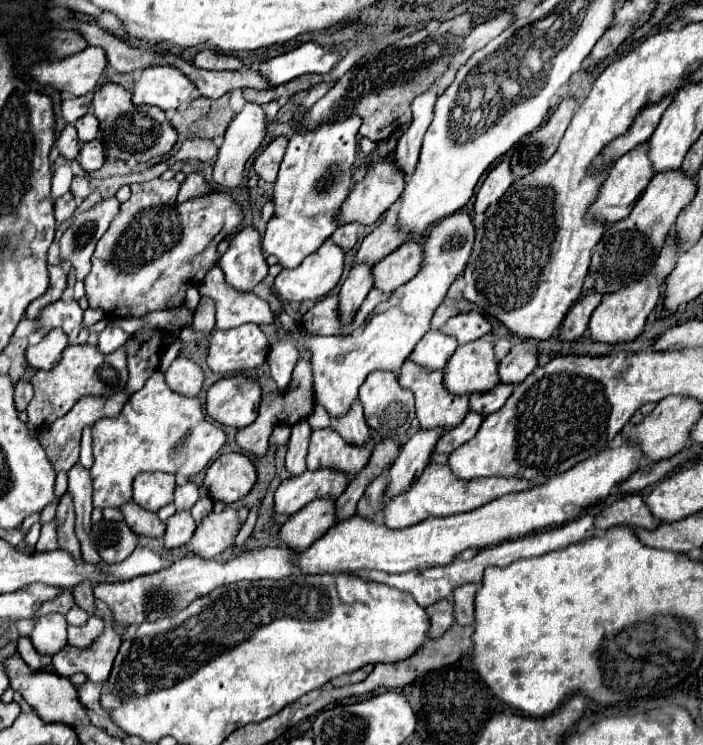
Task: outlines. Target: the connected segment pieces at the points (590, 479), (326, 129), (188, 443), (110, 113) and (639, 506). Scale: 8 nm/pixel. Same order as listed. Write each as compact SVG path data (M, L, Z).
M622 444L620 448L604 450L596 458L576 464L568 472L550 478L542 486L500 496L498 500L476 508L474 512L446 516L442 520L424 520L422 524L414 524L402 530L390 530L384 524L352 516L334 524L310 548L302 552L292 550L294 564L298 564L302 574L336 574L358 570L382 570L394 574L450 564L466 548L488 548L510 538L522 538L546 526L560 526L574 520L584 508L604 500L616 484L636 472L640 462L640 448L634 444Z
M350 116L338 124L322 124L304 134L296 132L290 138L274 186L274 216L262 242L262 248L274 254L284 268L296 268L338 228L338 210L352 188L360 124L360 116Z
M154 372L144 388L134 392L114 418L102 418L94 426L94 506L120 508L132 500L132 480L140 472L170 472L194 476L208 466L226 442L226 434L206 420L202 404L194 396L172 392L162 372Z
M104 84L92 100L96 118L100 120L100 134L108 158L124 162L148 162L154 156L168 154L176 144L176 130L166 120L164 112L154 106L134 106L130 102L130 92L118 84Z
M628 494L620 500L616 500L612 506L598 512L596 520L594 520L596 530L608 530L608 528L620 526L620 524L642 526L646 530L654 530L658 526L658 520L654 520L654 516L650 514L642 496Z

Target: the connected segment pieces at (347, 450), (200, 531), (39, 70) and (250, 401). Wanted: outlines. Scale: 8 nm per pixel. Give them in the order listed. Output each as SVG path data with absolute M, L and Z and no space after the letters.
M332 428L312 430L306 466L308 470L334 468L354 476L356 472L362 470L362 464L368 462L372 448L374 448L372 438L366 444L356 446L356 444L346 444L342 436L338 436L338 432L334 432Z
M232 508L222 512L210 512L202 518L192 540L186 544L202 558L214 558L222 550L234 544L238 534L238 514Z
M88 46L84 52L56 62L40 62L30 68L30 76L44 86L52 86L70 96L84 96L92 92L108 66L106 52Z
M228 376L208 390L206 412L220 424L244 428L256 420L260 384L252 376Z

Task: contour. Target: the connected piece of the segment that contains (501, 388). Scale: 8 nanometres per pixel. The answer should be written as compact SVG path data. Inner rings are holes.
M498 384L496 388L492 388L490 392L486 394L478 394L478 396L470 396L470 410L474 412L480 412L484 416L492 414L492 412L498 412L504 402L510 398L514 386L508 386L508 384Z

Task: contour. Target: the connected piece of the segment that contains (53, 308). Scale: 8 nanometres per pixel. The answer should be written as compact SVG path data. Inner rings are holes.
M74 298L56 300L56 302L48 304L46 308L42 308L38 320L42 322L42 328L36 330L36 334L40 338L46 336L52 328L62 328L70 336L70 342L76 344L78 332L82 328L82 308L78 306L78 302Z

